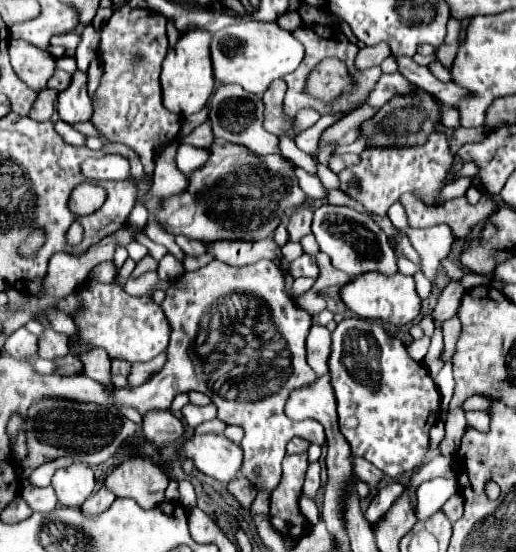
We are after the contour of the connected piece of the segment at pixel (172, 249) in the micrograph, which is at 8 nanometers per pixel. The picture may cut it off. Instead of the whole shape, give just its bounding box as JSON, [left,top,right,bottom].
[145,222,185,262]

